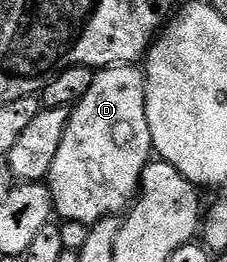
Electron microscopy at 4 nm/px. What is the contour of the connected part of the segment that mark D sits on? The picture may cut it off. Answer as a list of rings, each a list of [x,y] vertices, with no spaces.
[[[113,65],[111,69],[99,70],[93,76],[86,95],[82,95],[69,114],[58,155],[54,155],[54,167],[46,178],[46,184],[52,190],[55,216],[91,227],[95,221],[119,214],[119,209],[123,210],[137,196],[144,168],[153,157],[150,123],[146,119],[143,68],[136,65]]]

